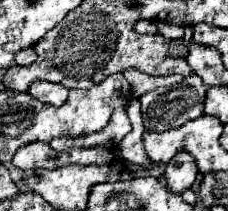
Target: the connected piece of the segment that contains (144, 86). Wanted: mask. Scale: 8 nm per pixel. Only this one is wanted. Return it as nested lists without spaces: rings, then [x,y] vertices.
[[[128,70],[128,74],[124,74],[132,86],[132,94],[134,98],[138,98],[140,94],[148,92],[148,90],[154,90],[154,88],[160,88],[164,84],[176,84],[176,82],[182,82],[182,76],[168,76],[168,78],[156,78],[156,76],[148,76],[148,74],[142,74],[138,70]]]

